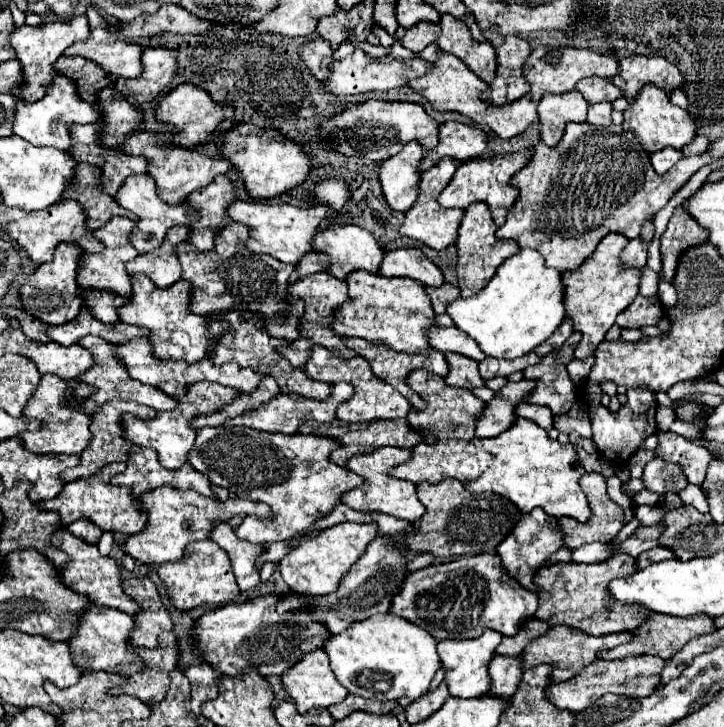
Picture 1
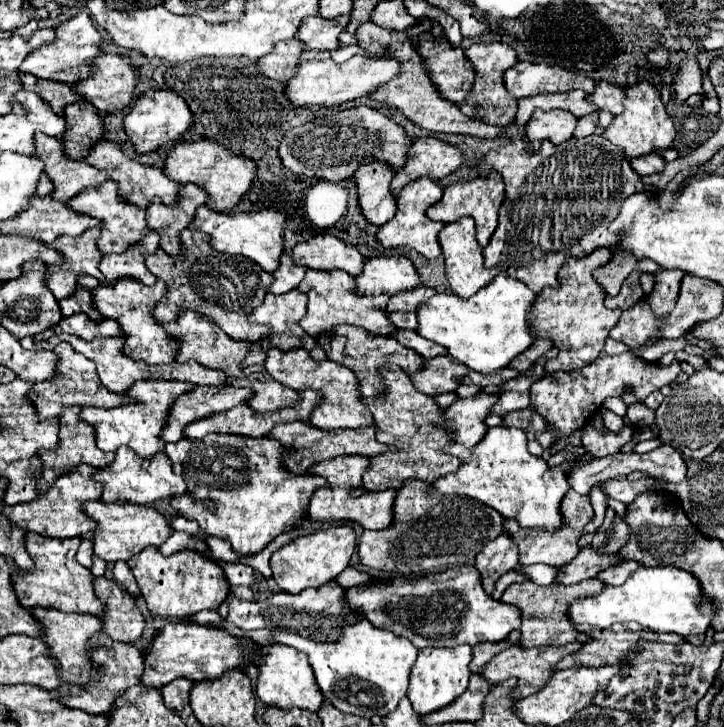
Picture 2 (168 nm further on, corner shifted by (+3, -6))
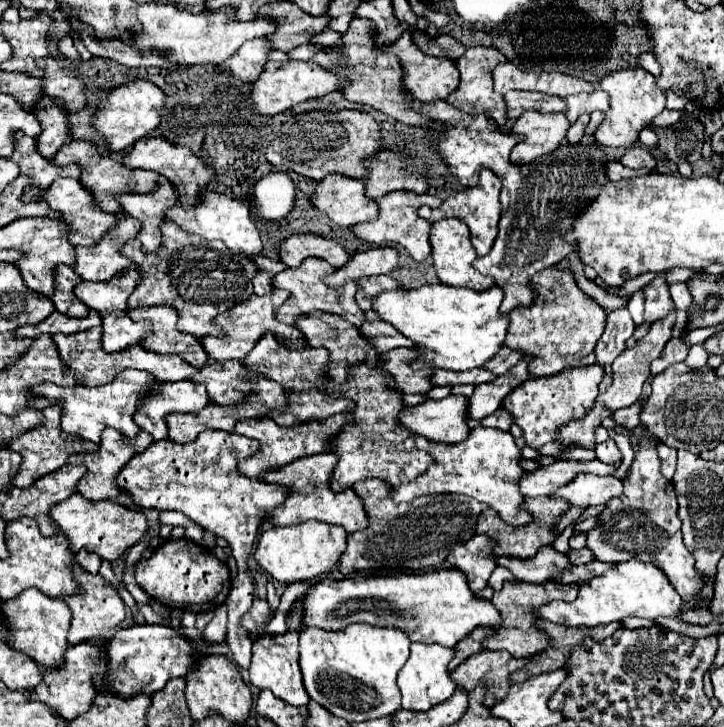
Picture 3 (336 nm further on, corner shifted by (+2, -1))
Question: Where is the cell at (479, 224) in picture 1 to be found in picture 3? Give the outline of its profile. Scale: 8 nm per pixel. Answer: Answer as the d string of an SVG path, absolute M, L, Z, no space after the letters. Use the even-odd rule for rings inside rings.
M460 219L436 221L432 225L430 243L432 243L432 257L434 257L434 267L436 267L440 283L454 285L454 287L468 287L474 291L484 291L494 285L494 279L490 279L488 275L482 275L474 269L472 263L478 255L470 243L470 229L464 227L464 223L460 223Z

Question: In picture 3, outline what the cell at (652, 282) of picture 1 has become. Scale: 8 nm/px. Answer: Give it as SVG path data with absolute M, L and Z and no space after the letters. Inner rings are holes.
M672 269L672 271L664 271L662 277L666 277L668 283L674 283L674 281L686 281L688 277L692 277L694 273L704 271L704 269Z

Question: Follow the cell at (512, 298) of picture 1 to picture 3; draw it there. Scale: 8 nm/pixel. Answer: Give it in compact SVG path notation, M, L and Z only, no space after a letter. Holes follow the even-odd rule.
M438 283L424 285L418 289L382 291L374 299L372 309L378 311L384 321L392 323L416 343L420 355L414 367L434 365L438 369L448 371L468 371L486 365L504 347L506 331L510 325L510 313L502 313L500 303L502 289L498 285L486 291L470 291ZM422 347L424 357L430 363L422 363Z

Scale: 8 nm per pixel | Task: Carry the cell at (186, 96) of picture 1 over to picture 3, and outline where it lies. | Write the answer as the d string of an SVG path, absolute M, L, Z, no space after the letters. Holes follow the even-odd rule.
M136 79L126 85L120 85L108 93L100 93L100 105L98 113L94 117L94 127L106 137L110 151L126 151L130 149L138 139L144 139L150 131L158 127L160 111L164 103L164 91L156 87L150 81Z

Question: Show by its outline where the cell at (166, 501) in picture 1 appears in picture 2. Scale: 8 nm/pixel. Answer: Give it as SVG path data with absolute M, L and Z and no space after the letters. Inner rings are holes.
M97 500L97 502L87 502L83 506L83 512L97 522L97 528L93 532L95 556L99 556L105 562L129 560L147 546L161 546L171 536L169 524L155 508L135 506L135 504L105 504Z

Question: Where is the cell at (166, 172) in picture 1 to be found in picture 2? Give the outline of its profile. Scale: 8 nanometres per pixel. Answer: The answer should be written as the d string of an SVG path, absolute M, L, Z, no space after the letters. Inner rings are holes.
M99 140L87 154L87 164L93 164L99 170L105 170L107 176L117 182L117 196L121 202L129 202L135 204L137 208L145 208L145 204L149 204L151 198L159 196L165 204L175 204L177 200L177 188L179 184L169 180L163 170L159 166L141 166L137 162L133 162L131 158L127 158L123 154L123 150L115 144L115 142L107 142L107 140Z

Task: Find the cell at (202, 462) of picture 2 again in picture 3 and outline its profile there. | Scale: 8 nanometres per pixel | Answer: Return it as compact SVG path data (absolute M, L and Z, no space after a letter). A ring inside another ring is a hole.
M202 431L202 435L198 435L198 439L190 441L190 443L174 443L170 439L166 441L156 441L152 443L144 453L136 455L130 459L130 463L120 471L118 475L118 487L124 489L126 493L132 495L134 503L140 507L156 507L160 511L180 511L186 517L190 517L194 523L198 523L202 529L212 531L214 535L220 535L228 541L232 555L236 559L236 567L238 567L238 575L232 579L232 591L226 599L226 607L228 607L228 645L230 651L234 655L234 661L248 669L250 665L250 649L252 649L252 639L248 637L248 629L244 629L240 625L242 615L252 607L252 599L254 599L254 583L248 577L248 559L252 555L258 531L262 527L264 521L268 521L268 513L272 513L276 507L280 507L286 501L286 495L290 493L288 487L282 485L272 485L266 483L262 479L250 479L244 475L238 475L238 461L240 459L248 459L250 455L258 453L258 441L254 439L246 439L242 435L234 435L234 433L226 433L226 431Z

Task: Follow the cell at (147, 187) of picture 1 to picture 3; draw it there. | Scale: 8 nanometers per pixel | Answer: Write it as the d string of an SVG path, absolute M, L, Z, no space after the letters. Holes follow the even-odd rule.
M58 179L54 181L38 201L46 201L50 205L52 211L58 211L62 215L62 219L72 227L70 233L70 243L74 245L82 245L82 247L92 247L94 243L100 243L100 239L104 239L104 235L108 231L112 231L118 223L118 215L116 213L106 213L98 207L98 203L94 203L94 195L90 195L90 191L86 191L86 187L82 187L82 183L74 181L74 179Z

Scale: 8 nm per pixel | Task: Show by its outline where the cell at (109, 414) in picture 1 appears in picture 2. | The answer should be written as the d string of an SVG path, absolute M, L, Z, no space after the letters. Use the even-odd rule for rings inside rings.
M69 406L61 412L59 416L59 422L61 422L61 430L59 430L59 446L53 448L53 450L39 450L37 456L43 464L43 472L41 472L41 480L37 482L37 490L41 492L47 492L49 486L53 486L53 480L57 480L57 476L69 472L69 468L73 468L73 464L91 464L93 468L105 468L107 464L111 464L113 460L113 452L101 452L95 444L95 432L89 424L81 422L79 420L79 406Z

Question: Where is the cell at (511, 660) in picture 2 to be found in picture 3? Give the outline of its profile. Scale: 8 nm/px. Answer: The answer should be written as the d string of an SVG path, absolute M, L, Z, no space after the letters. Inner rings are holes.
M480 651L456 667L452 671L452 679L466 691L472 691L476 685L484 685L488 689L484 705L492 707L508 695L510 675L518 671L522 663L526 663L526 659L514 659L506 651Z

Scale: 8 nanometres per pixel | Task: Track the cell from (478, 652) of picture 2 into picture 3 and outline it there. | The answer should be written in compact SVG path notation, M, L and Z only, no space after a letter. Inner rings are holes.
M474 629L472 631L472 635L468 635L468 637L464 637L454 649L456 649L456 655L454 655L454 659L450 661L450 669L454 669L454 667L458 667L460 663L464 663L470 655L474 655L474 653L478 653L478 651L482 651L484 647L482 647L482 639L486 639L486 637L490 637L492 635L492 629Z

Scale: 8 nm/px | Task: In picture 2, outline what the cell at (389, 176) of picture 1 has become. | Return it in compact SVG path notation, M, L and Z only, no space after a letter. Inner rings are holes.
M361 164L353 174L361 214L369 224L383 226L395 216L395 196L389 190L395 170L385 164Z

